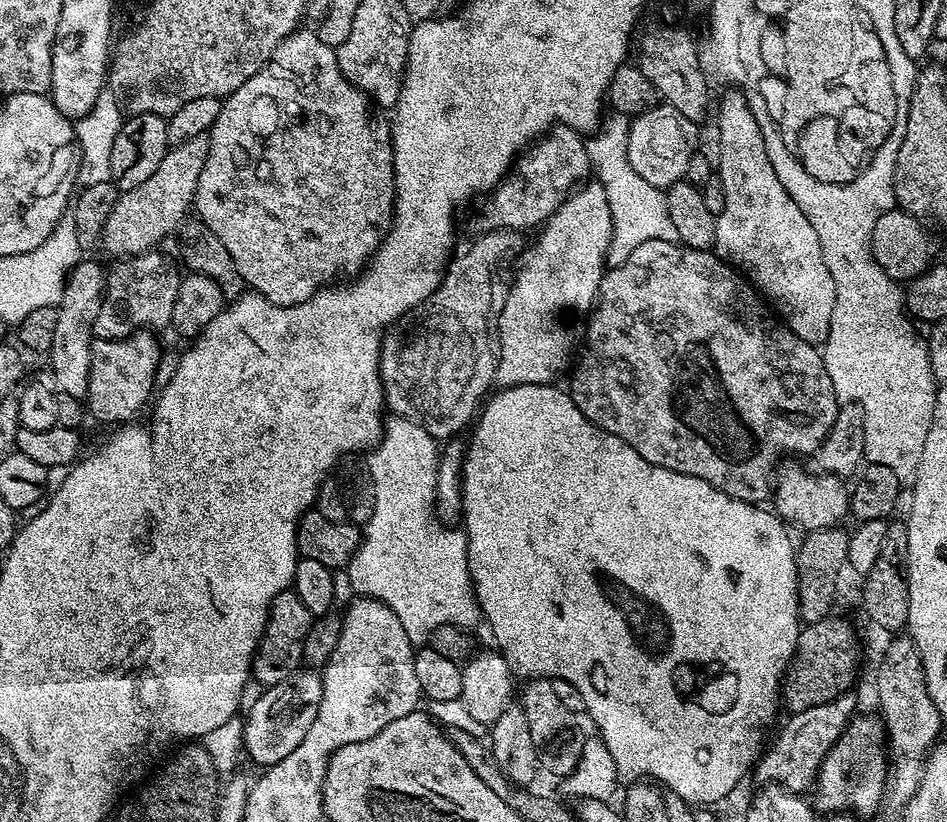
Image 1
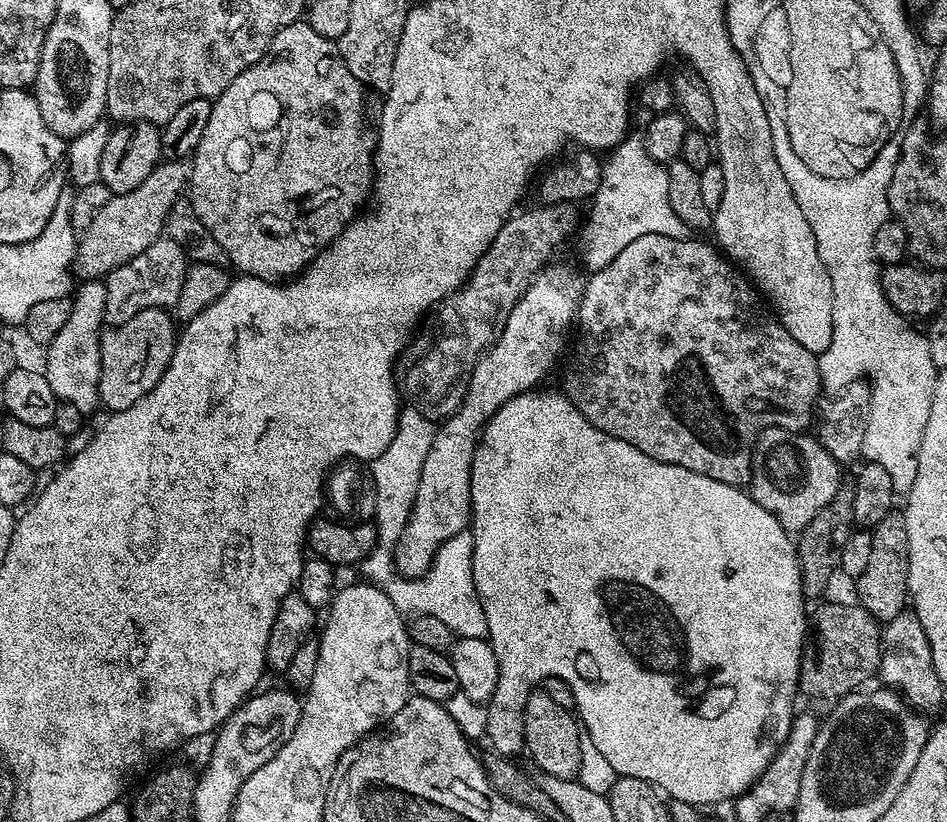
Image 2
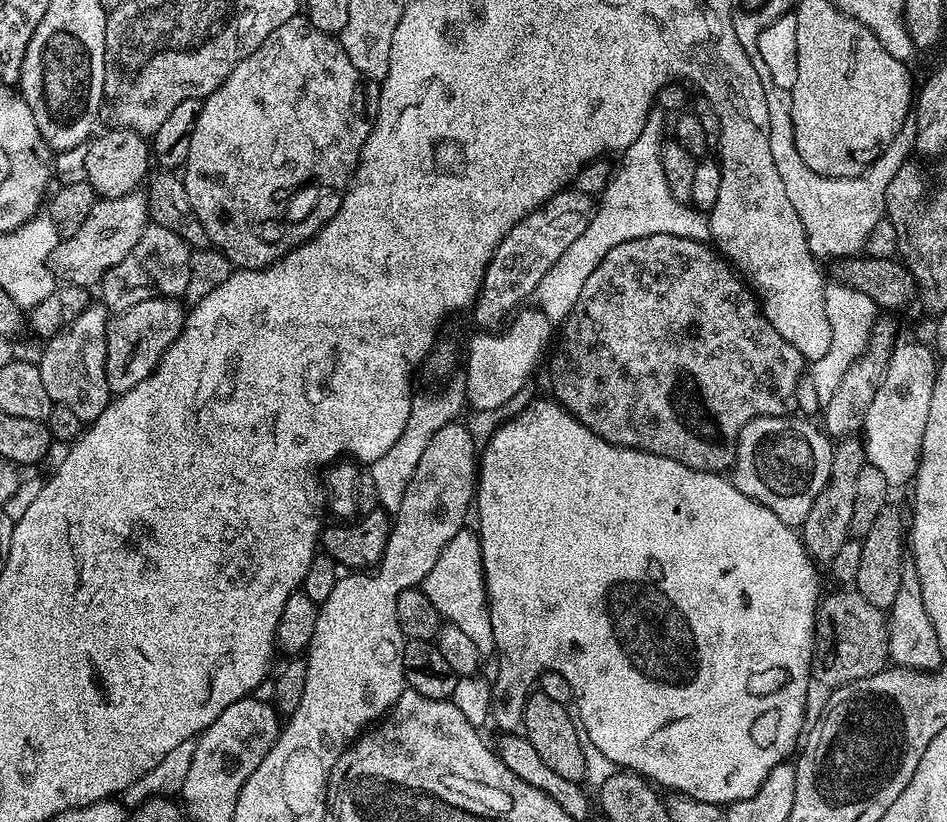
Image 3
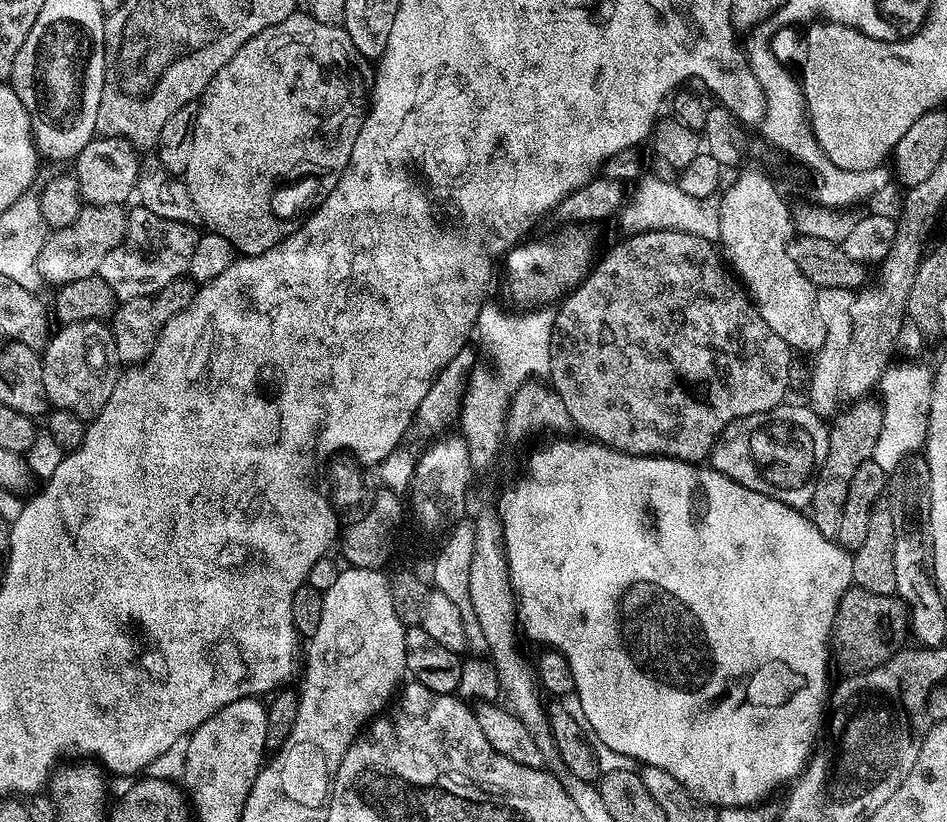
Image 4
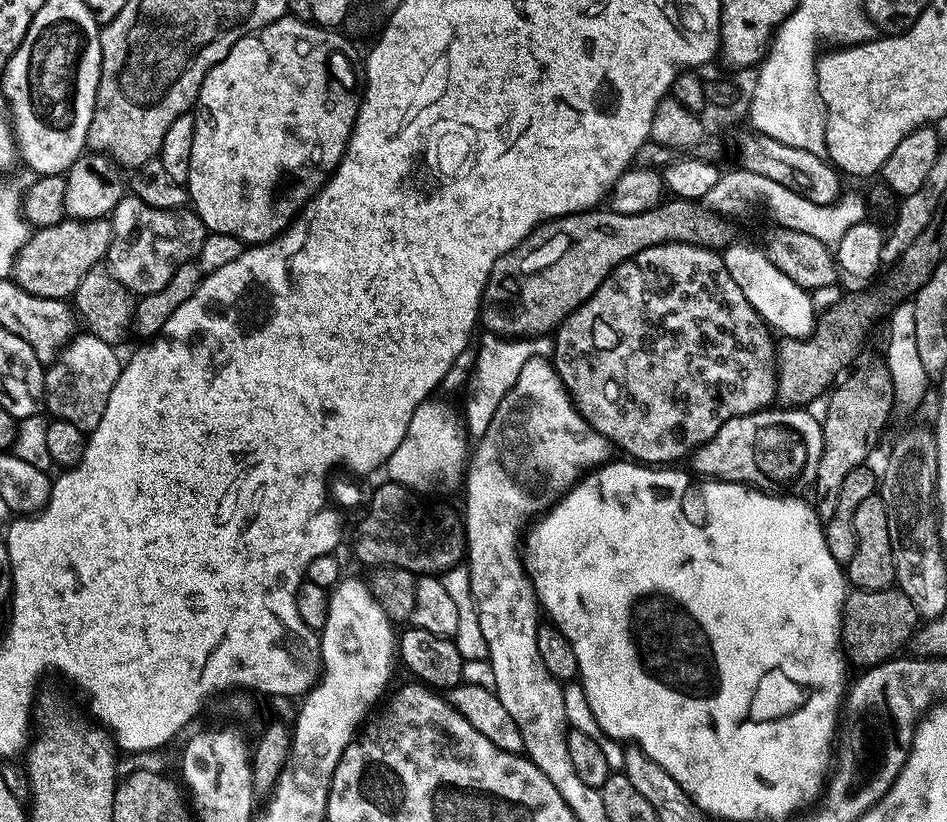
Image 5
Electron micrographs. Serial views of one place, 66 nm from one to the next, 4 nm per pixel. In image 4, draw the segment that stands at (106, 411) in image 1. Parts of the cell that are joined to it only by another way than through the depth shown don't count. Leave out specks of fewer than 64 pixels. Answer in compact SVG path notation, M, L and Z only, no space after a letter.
M181 278L170 282L170 286L162 286L158 294L123 301L122 306L117 307L110 317L110 323L112 323L112 328L110 324L110 348L115 359L119 363L121 360L122 363L128 364L124 366L142 364L154 350L160 331L168 325L170 318L174 318L190 306L190 302L196 297L196 290L197 285L191 279Z

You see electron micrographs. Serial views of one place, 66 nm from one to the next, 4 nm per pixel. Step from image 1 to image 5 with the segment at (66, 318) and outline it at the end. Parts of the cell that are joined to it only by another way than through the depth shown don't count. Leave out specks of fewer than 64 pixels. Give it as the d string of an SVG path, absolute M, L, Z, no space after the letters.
M91 334L73 335L60 350L60 355L47 365L44 374L44 398L46 408L58 420L74 422L78 430L91 434L106 414L106 402L110 402L110 390L118 382L122 360L116 357L117 349Z

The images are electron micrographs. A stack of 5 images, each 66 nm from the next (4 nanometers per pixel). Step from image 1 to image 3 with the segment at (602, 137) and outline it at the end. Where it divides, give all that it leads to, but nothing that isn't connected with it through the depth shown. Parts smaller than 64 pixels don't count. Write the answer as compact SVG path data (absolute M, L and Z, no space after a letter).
M657 104L652 106L642 133L623 151L622 164L620 168L618 166L615 169L604 191L601 192L581 237L560 253L558 262L552 264L535 287L533 303L539 311L546 314L548 320L563 322L568 319L590 274L601 264L610 250L623 242L649 237L650 234L674 234L675 237L701 242L711 239L709 217L701 209L680 201L667 185L661 160L661 150L666 142L666 118L666 110Z

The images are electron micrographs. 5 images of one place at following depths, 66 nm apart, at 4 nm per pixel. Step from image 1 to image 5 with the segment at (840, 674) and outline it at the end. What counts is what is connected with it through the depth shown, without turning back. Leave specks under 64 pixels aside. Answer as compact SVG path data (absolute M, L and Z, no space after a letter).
M895 587L861 592L852 590L845 595L844 610L840 618L840 638L845 657L857 664L857 669L867 670L876 664L893 659L904 643L913 639L918 628L914 602Z

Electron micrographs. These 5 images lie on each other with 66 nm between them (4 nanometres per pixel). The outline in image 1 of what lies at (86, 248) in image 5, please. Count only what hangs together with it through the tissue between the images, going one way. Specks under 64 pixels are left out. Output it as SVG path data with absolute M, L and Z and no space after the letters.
M207 135L169 147L158 170L154 170L146 182L117 195L114 210L110 210L110 218L106 218L102 248L112 256L120 256L116 258L139 256L141 252L155 249L159 245L156 243L166 239L193 207L198 190L198 174L202 174L207 153Z

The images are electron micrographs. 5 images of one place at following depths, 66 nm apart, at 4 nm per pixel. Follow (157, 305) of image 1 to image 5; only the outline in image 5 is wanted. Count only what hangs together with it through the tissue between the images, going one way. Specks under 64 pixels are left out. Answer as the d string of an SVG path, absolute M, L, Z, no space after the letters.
M126 194L112 211L112 241L106 267L118 283L137 297L162 290L178 266L195 261L209 231L192 210L155 209L133 194Z

